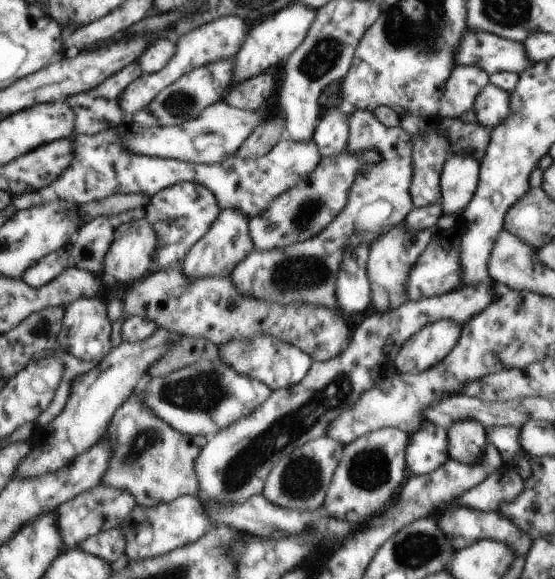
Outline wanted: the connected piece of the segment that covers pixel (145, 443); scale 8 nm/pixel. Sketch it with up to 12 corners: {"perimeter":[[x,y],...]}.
{"perimeter":[[143,401],[116,412],[102,484],[155,507],[199,496],[208,439]]}

